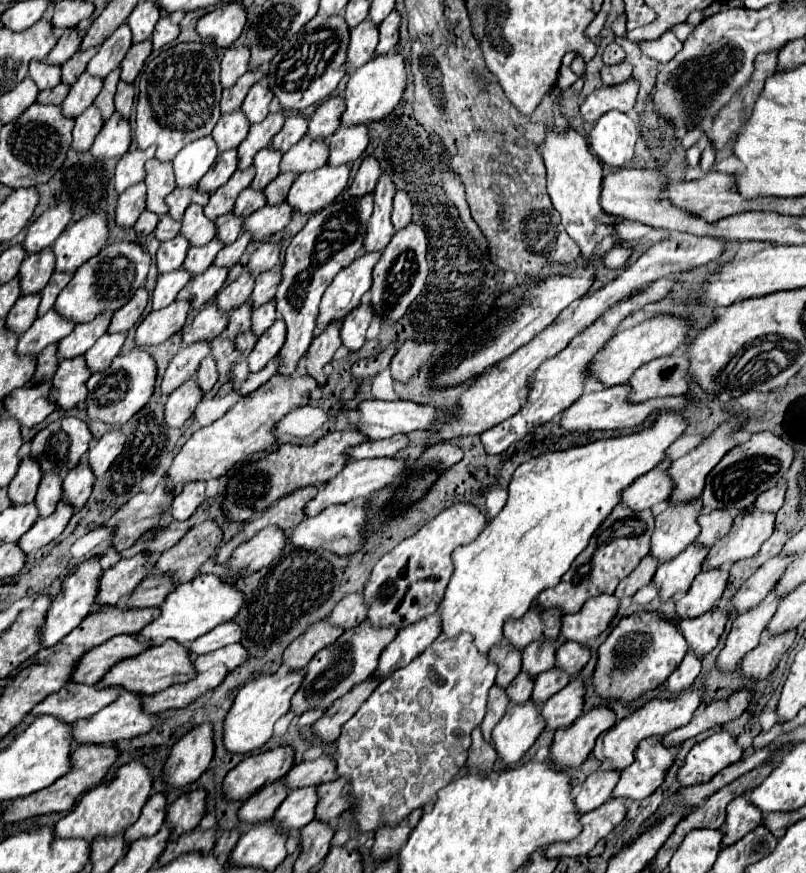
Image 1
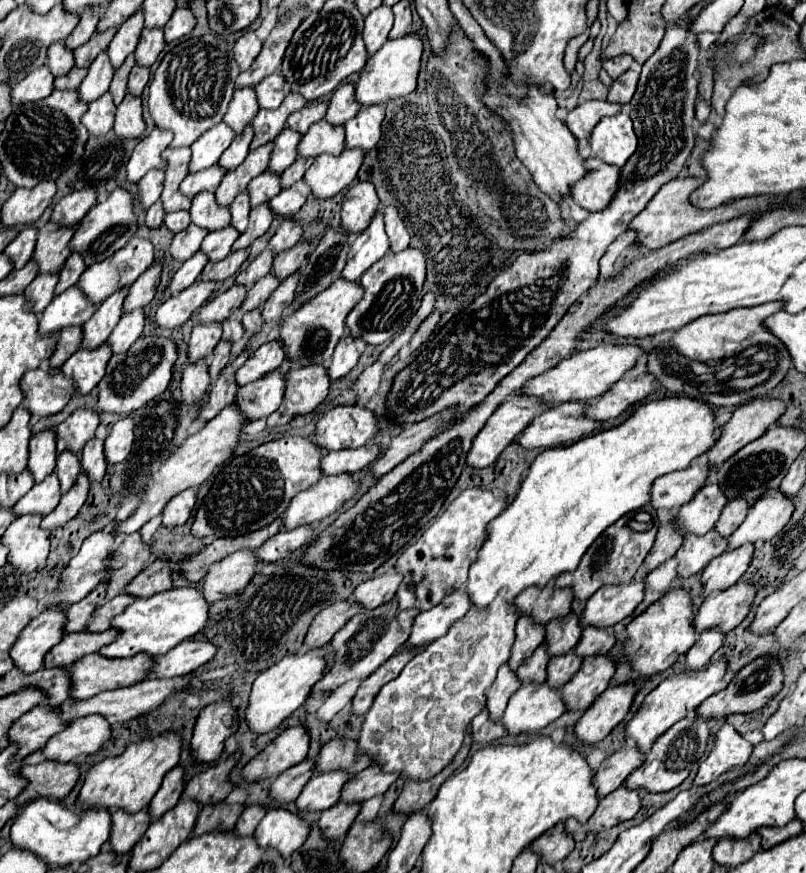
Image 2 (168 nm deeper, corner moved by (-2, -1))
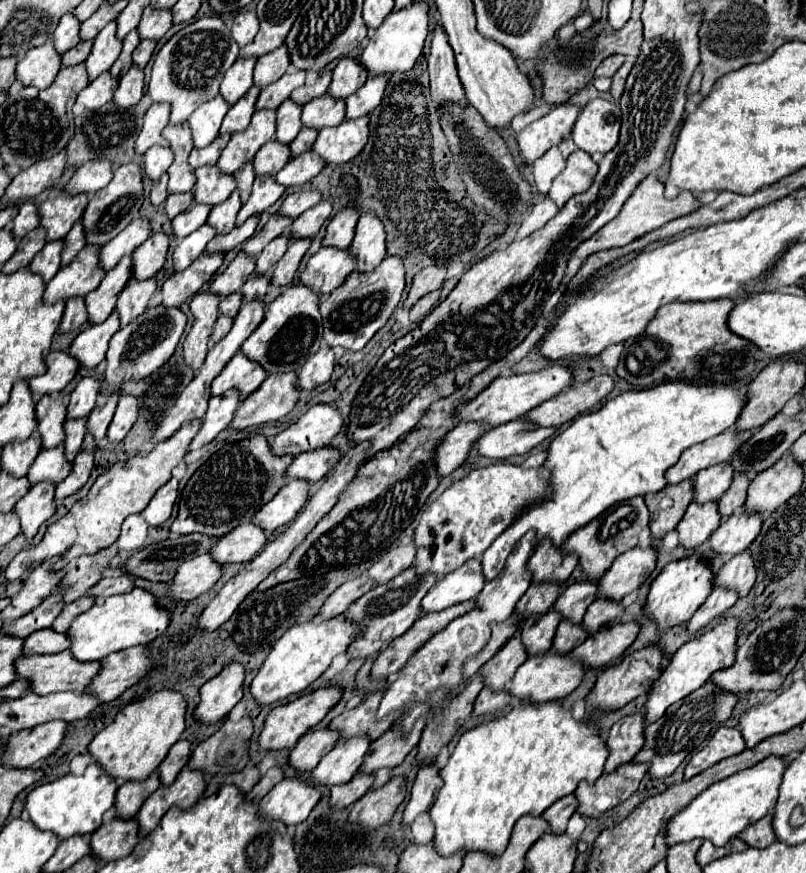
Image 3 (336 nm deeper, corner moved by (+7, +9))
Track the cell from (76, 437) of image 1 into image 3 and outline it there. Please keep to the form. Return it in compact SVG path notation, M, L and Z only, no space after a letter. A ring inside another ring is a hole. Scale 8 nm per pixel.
M85 377L79 381L79 385L73 389L71 397L69 397L69 405L67 405L67 419L81 419L87 417L93 407L95 407L95 399L99 395L99 381Z

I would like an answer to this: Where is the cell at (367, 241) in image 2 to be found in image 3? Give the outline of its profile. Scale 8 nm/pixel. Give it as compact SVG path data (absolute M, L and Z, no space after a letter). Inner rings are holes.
M321 247L307 263L307 271L303 275L305 285L321 295L329 295L357 265L357 257L353 257L353 253L349 251L351 247Z

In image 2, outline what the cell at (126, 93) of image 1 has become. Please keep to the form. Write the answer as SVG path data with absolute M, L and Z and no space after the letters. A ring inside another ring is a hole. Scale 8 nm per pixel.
M136 65L136 67L130 71L128 91L130 91L132 95L142 95L148 79L150 79L150 69L148 69L148 67L142 67L142 65Z

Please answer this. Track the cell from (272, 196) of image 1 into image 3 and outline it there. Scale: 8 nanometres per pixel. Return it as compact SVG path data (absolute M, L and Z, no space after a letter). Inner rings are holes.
M301 129L299 135L293 139L293 143L289 145L291 147L291 157L297 157L301 155L303 151L309 151L313 147L313 141L317 137L317 131L315 129Z

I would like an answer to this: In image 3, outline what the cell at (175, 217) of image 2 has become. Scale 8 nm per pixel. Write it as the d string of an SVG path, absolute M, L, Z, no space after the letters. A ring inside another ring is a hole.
M183 193L183 195L169 195L165 201L165 211L169 215L169 219L175 219L179 213L183 213L187 207L191 207L193 197L191 193Z

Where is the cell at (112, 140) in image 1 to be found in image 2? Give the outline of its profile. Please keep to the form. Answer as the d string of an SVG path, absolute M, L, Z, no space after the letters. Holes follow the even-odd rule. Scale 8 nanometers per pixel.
M126 93L124 101L118 105L114 131L118 137L140 137L146 125L142 119L142 97Z

